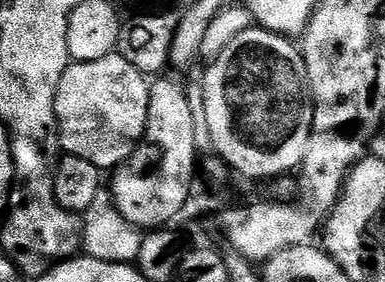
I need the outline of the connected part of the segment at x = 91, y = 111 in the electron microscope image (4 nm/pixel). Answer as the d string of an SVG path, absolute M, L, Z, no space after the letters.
M116 54L95 62L70 63L55 98L60 151L84 158L96 168L116 170L136 150L145 133L149 86L145 73Z

